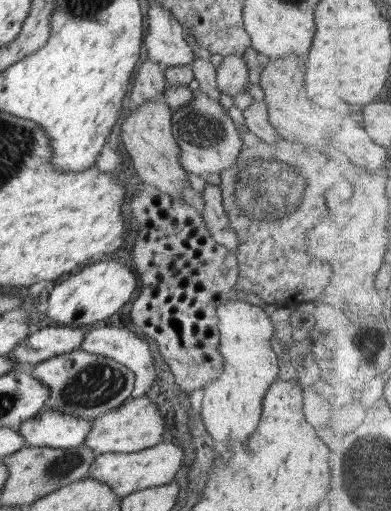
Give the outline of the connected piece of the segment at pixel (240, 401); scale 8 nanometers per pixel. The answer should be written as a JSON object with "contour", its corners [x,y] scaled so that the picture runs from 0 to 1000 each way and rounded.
{"contour":[[[598,585],[560,595],[552,605],[555,640],[563,661],[558,689],[570,701],[568,728],[552,744],[532,748],[519,755],[522,775],[517,781],[517,818],[532,838],[532,845],[568,861],[573,869],[588,869],[593,861],[629,865],[639,845],[650,845],[665,826],[670,810],[670,787],[678,767],[698,759],[711,734],[714,683],[696,683],[696,656],[703,654],[701,636],[685,614],[662,599],[645,599],[619,585]]]}

